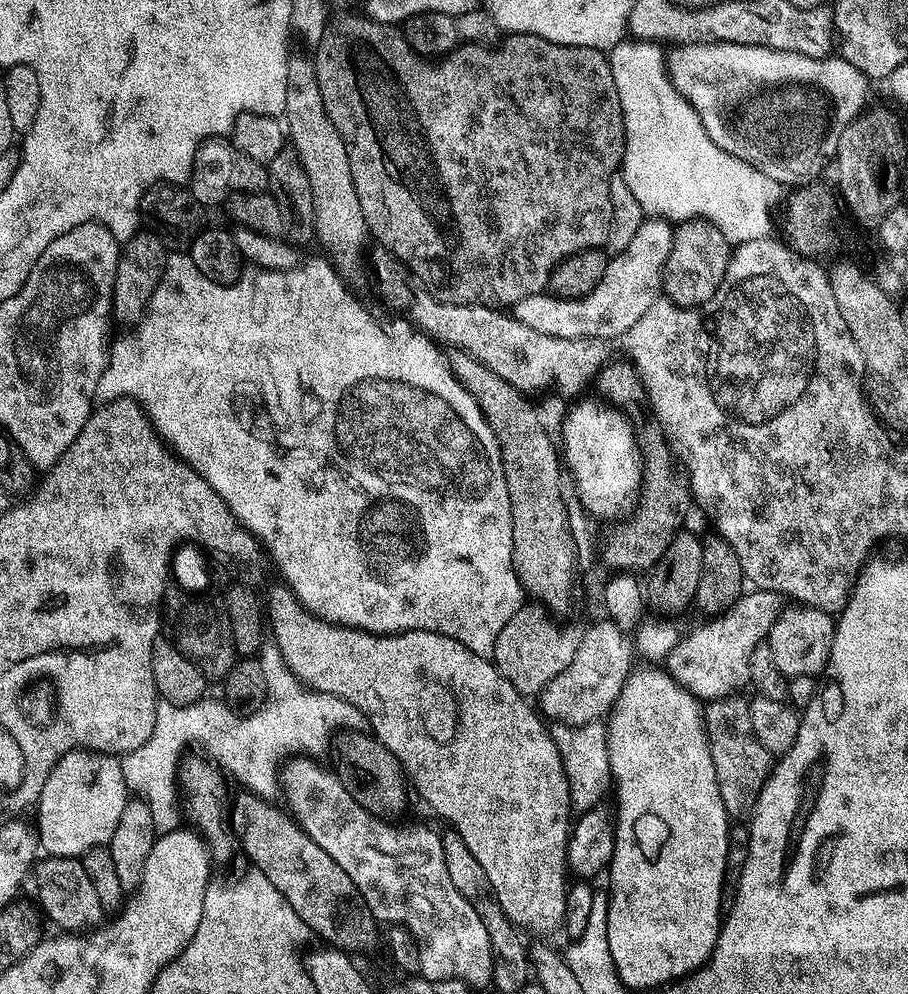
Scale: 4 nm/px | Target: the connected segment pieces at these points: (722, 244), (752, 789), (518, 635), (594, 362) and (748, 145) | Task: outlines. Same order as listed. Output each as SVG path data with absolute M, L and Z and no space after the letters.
M681 220L673 227L670 258L666 258L662 273L662 292L679 308L700 308L722 286L726 266L734 248L710 220Z
M736 694L725 696L723 700L711 701L703 709L704 728L708 732L710 754L714 758L718 794L722 794L724 808L732 818L740 818L746 810L753 809L760 789L774 766L773 753L764 749L752 729L749 701L740 698Z
M526 602L502 626L498 634L498 642L494 642L494 654L491 661L498 671L505 676L526 698L535 697L550 682L550 678L558 678L566 666L570 666L570 658L576 653L577 637L563 632L552 620L547 608L535 602Z
M388 258L381 266L380 286L383 294L410 319L424 326L427 333L452 343L453 347L463 352L469 352L475 360L482 361L500 378L506 378L506 382L525 394L556 387L560 396L579 397L579 392L595 381L596 375L609 359L604 349L607 348L605 341L587 336L558 338L538 334L538 330L522 326L515 315L504 310L484 308L480 304L444 304L395 258Z
M682 44L667 53L666 67L672 85L690 102L714 143L726 154L734 154L734 158L742 158L742 162L762 170L762 174L781 186L808 186L816 182L812 180L835 161L846 126L869 103L869 77L836 54L821 58L757 44Z

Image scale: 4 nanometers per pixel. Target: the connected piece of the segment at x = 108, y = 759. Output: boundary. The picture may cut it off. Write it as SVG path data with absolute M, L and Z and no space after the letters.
M76 749L53 766L36 803L39 847L51 856L81 857L94 845L107 845L130 799L121 759L107 752Z

